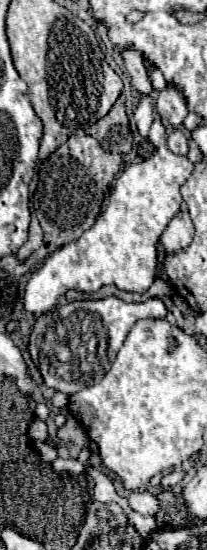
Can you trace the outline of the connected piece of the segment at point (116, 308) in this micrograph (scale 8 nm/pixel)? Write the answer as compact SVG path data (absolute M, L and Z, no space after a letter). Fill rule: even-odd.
M118 297L100 301L74 301L42 315L30 337L30 355L40 369L44 383L64 395L74 395L80 389L98 383L112 367L118 349L122 347L128 331L140 319L164 319L168 313L160 299L144 303L124 303Z

